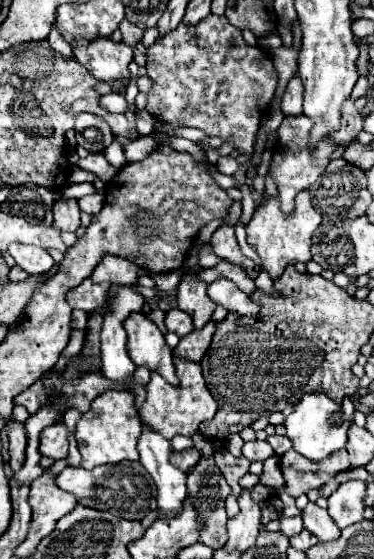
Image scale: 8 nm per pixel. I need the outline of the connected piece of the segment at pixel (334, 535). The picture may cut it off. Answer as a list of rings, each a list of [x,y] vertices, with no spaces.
[[[308,502],[304,508],[304,528],[318,536],[320,542],[332,542],[340,538],[340,528],[336,528],[330,514],[314,502]]]

